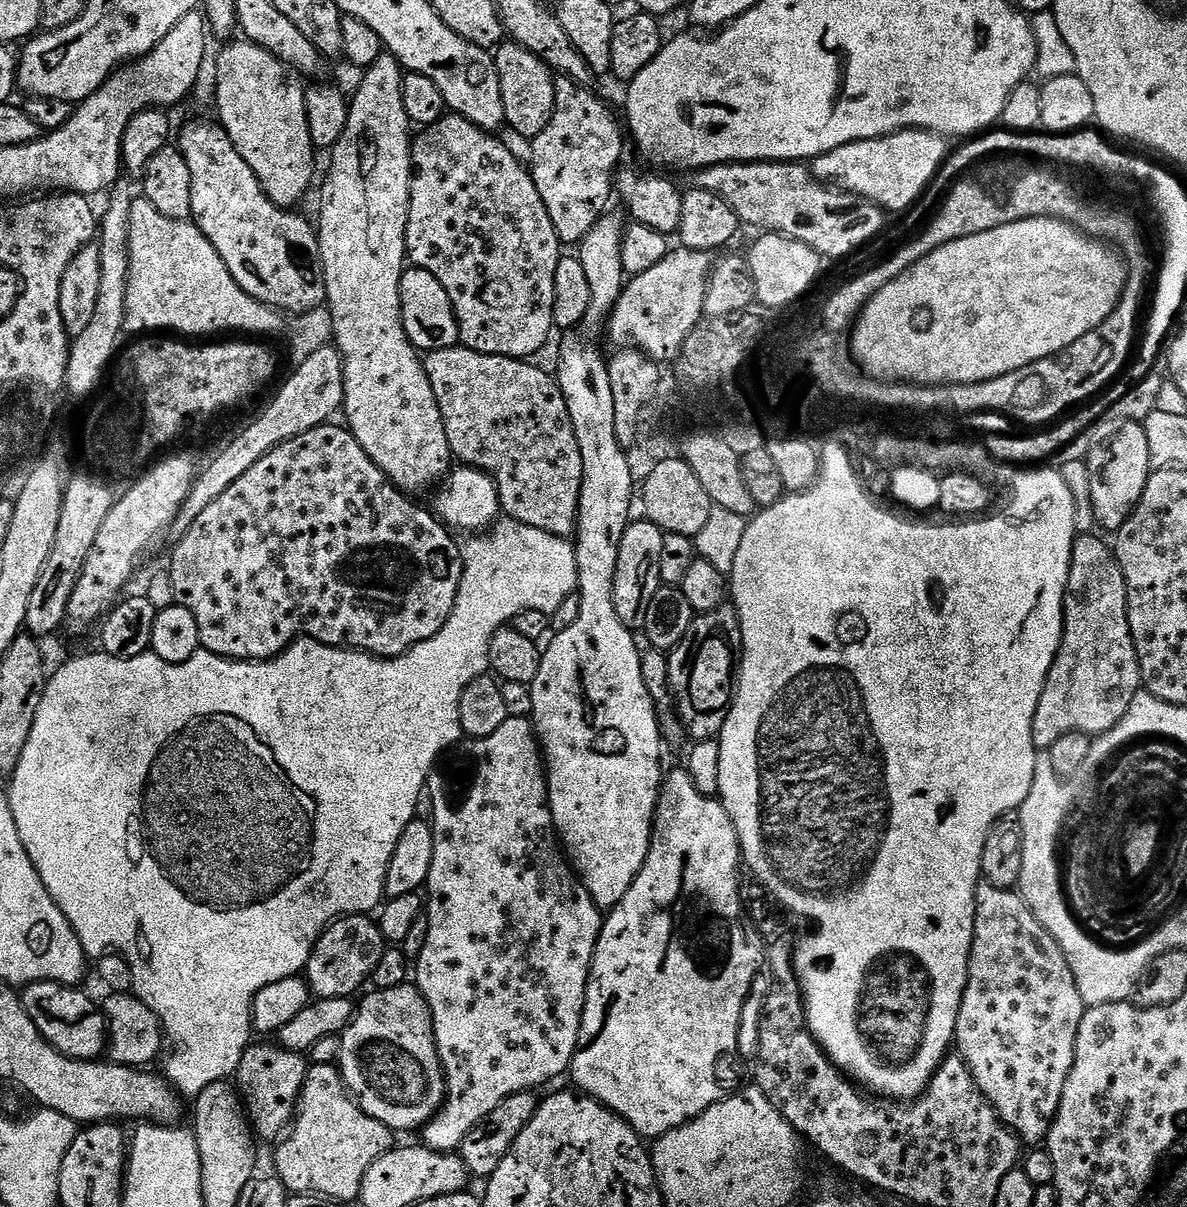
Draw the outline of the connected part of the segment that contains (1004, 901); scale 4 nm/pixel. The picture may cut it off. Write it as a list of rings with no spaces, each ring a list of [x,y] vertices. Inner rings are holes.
[[[987,882],[977,887],[974,938],[968,959],[968,981],[962,998],[962,1006],[958,1010],[954,1044],[958,1049],[958,1055],[966,1062],[978,1090],[991,1102],[1004,1126],[1011,1128],[1025,1145],[1040,1146],[1047,1141],[1048,1132],[1052,1128],[1052,1120],[1058,1114],[1058,1106],[1062,1102],[1062,1086],[1066,1086],[1066,1078],[1070,1078],[1070,1070],[1074,1066],[1074,1046],[1078,1042],[1078,1026],[1084,1017],[1086,1005],[1082,994],[1078,994],[1076,979],[1058,942],[1054,942],[1054,938],[1040,925],[1038,918],[1034,918],[1032,909],[1033,905],[1019,891],[995,888],[994,885]]]

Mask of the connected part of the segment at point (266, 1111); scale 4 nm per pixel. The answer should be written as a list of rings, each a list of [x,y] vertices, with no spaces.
[[[252,1044],[244,1052],[234,1078],[252,1127],[261,1139],[275,1141],[291,1127],[308,1070],[307,1059],[301,1053],[292,1052],[276,1044]]]

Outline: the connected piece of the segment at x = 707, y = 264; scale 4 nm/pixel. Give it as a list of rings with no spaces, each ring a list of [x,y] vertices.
[[[673,247],[658,266],[625,283],[624,293],[618,298],[612,319],[608,321],[607,335],[612,335],[616,346],[640,349],[652,361],[675,362],[687,336],[705,319],[704,303],[713,267],[713,253]]]

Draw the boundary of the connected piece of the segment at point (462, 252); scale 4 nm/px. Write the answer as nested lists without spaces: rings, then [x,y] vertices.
[[[455,114],[444,115],[436,124],[429,124],[412,142],[412,197],[408,203],[408,225],[404,246],[406,256],[415,267],[426,270],[442,282],[442,286],[450,294],[452,308],[456,312],[456,321],[460,323],[460,344],[470,350],[478,350],[482,354],[498,354],[517,358],[532,358],[535,352],[544,348],[548,335],[554,332],[552,315],[554,314],[554,273],[558,271],[558,262],[562,255],[562,245],[554,230],[554,222],[550,222],[550,214],[546,210],[546,202],[542,202],[542,194],[538,194],[538,186],[534,186],[531,171],[503,144],[499,135],[484,132],[474,122]]]

